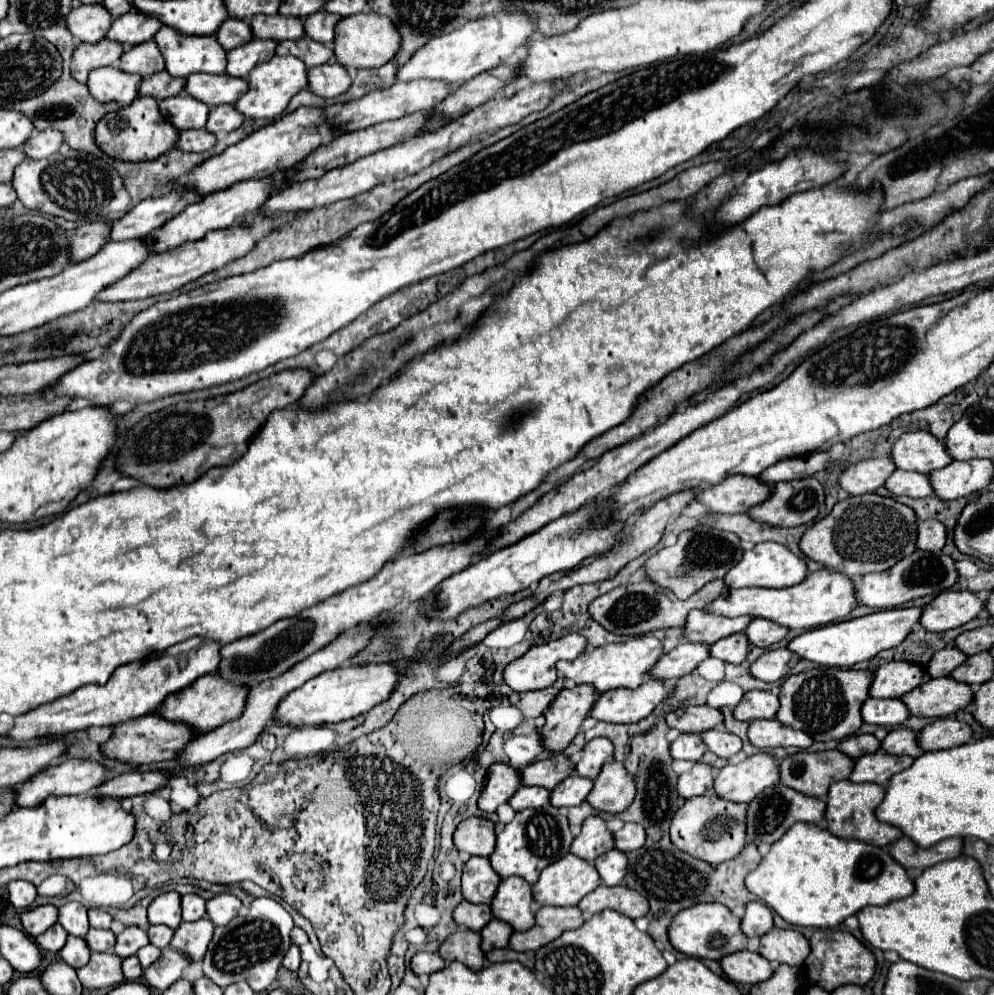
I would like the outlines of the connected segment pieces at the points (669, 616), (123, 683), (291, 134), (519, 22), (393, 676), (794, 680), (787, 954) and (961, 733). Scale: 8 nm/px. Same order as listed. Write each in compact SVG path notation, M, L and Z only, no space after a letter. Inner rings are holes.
M721 579L707 583L703 589L693 593L689 599L681 601L677 599L671 591L665 591L663 587L651 583L651 581L641 581L641 583L631 583L631 585L621 585L615 587L613 591L597 597L589 605L589 615L607 631L615 635L641 635L649 633L655 629L667 629L667 627L683 627L685 617L691 609L703 609L709 601L719 597L725 589L725 583Z
M193 637L181 645L173 645L173 649L167 649L165 653L153 653L141 661L121 665L113 671L113 677L105 685L85 685L69 693L69 697L59 697L49 705L39 705L37 709L15 717L15 723L7 731L7 737L15 741L31 741L49 735L57 737L73 731L85 731L89 727L117 725L149 715L165 701L167 695L185 689L207 673L215 673L219 665L219 649L221 645L217 641Z
M299 107L297 111L261 127L259 131L253 131L243 141L227 147L221 155L213 155L205 159L197 169L193 169L193 173L187 175L185 187L205 197L215 191L229 189L233 183L239 183L243 179L247 181L247 179L263 179L263 177L279 175L287 171L291 165L303 161L319 145L327 145L331 139L333 139L333 131L325 125L323 109Z
M503 11L469 21L457 31L433 37L427 45L417 49L413 57L397 71L397 81L413 79L441 79L451 85L461 85L471 77L499 67L517 47L525 45L535 33L535 21L523 11Z
M405 663L395 665L349 665L325 671L305 685L297 687L293 693L285 695L277 709L275 709L275 723L277 725L331 725L339 723L351 717L357 717L361 713L367 713L377 703L385 701L395 685L401 679L401 673L405 671Z
M819 667L789 675L781 685L777 721L809 733L815 741L849 737L861 727L861 705L869 697L871 679L873 675L869 671L833 667Z
M771 929L761 937L759 953L771 963L799 967L809 955L809 941L793 929Z
M937 719L919 731L917 741L921 741L921 747L925 751L959 747L971 741L971 727L957 719Z

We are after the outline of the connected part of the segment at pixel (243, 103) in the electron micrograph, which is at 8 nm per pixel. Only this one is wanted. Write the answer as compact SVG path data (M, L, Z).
M275 55L273 59L257 65L249 73L247 83L249 83L249 89L235 103L235 109L239 113L243 113L245 117L249 117L249 119L275 119L285 111L291 97L307 87L307 67L297 57L279 57L279 55Z

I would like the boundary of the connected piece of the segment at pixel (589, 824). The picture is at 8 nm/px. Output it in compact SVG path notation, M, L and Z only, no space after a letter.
M591 815L583 821L581 835L573 839L571 853L585 859L585 861L595 861L595 857L611 851L615 847L613 835L607 831L605 821L597 815Z

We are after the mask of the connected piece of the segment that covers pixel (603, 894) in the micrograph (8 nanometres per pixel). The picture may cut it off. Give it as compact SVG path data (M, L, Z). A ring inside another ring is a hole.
M599 885L593 893L585 895L585 899L579 901L577 907L583 911L585 919L589 919L589 915L595 915L603 909L613 909L631 919L643 917L649 911L649 903L645 901L645 897L625 885L617 885L617 887Z

